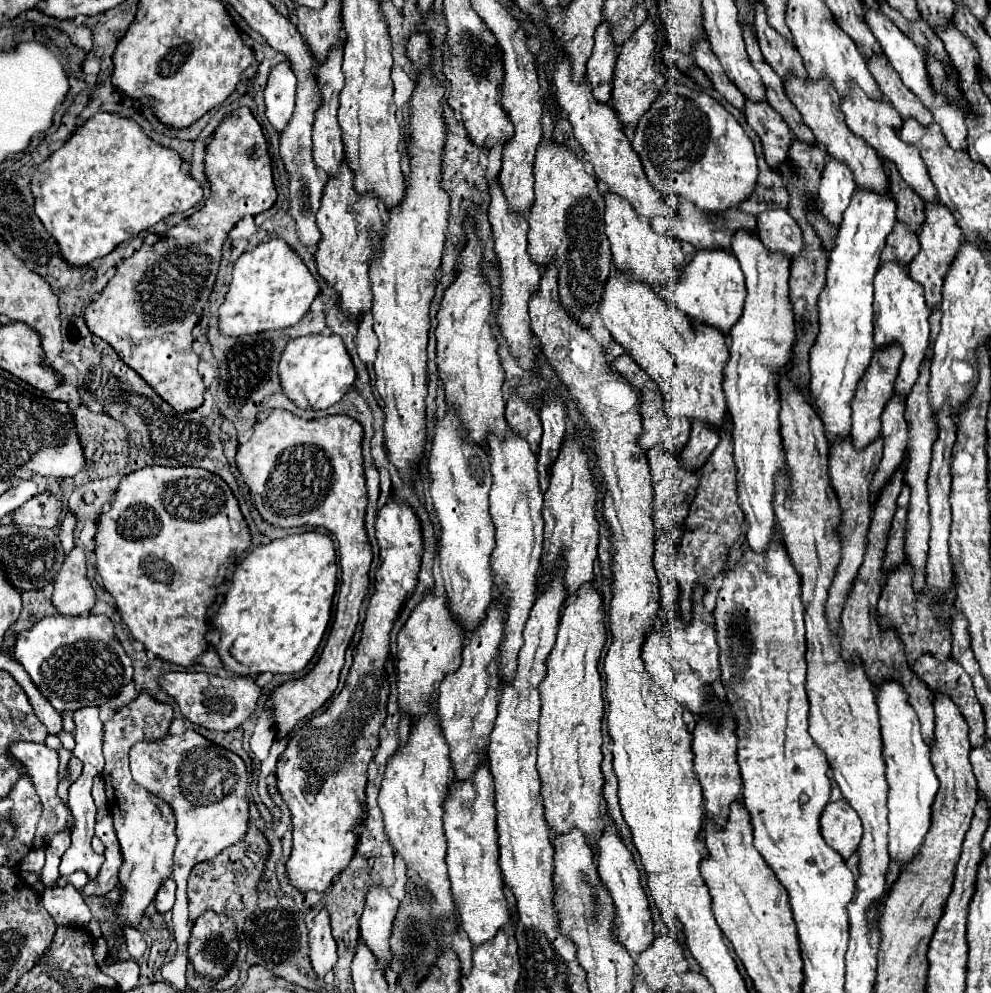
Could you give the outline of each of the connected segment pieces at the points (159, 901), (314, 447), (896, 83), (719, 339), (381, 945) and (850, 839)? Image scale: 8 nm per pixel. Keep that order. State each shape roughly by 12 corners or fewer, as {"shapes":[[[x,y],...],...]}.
{"shapes":[[[172,879],[160,885],[154,905],[166,913],[174,905],[176,883]],[[274,409],[236,467],[268,525],[324,527],[342,583],[324,651],[278,685],[282,739],[334,695],[366,597],[362,427]],[[884,55],[872,57],[868,69],[902,121],[922,127],[932,113],[904,87]],[[608,279],[600,317],[668,417],[726,421],[720,331]],[[382,885],[368,889],[360,935],[382,971],[396,919],[394,899]],[[842,799],[820,817],[824,841],[844,859],[862,839],[856,811]]]}

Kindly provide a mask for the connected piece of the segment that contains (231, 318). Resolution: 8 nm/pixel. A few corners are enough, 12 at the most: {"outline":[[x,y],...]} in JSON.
{"outline":[[286,241],[234,263],[218,331],[292,327],[318,283]]}

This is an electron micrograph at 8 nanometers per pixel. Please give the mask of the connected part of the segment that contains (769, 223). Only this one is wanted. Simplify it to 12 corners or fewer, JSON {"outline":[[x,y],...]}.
{"outline":[[784,211],[758,213],[768,251],[796,255],[804,249],[796,221]]}

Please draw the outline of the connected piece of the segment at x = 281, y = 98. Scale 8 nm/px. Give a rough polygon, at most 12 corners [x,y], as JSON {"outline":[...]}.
{"outline":[[286,61],[272,67],[264,89],[276,131],[294,109],[296,77]]}

